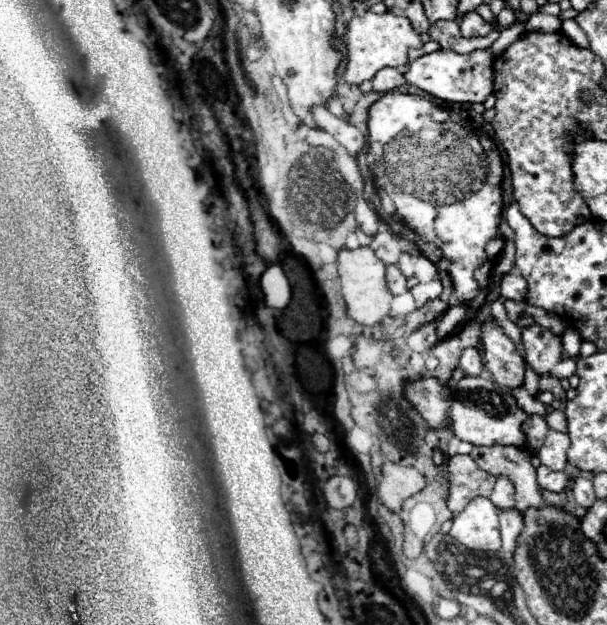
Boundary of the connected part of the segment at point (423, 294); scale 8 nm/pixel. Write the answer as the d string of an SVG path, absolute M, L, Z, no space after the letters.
M432 280L432 282L426 282L426 284L420 282L420 284L416 284L414 288L410 288L410 292L412 292L414 300L416 300L416 306L420 308L420 306L424 306L428 300L434 300L434 298L440 296L442 284L440 284L440 280Z

